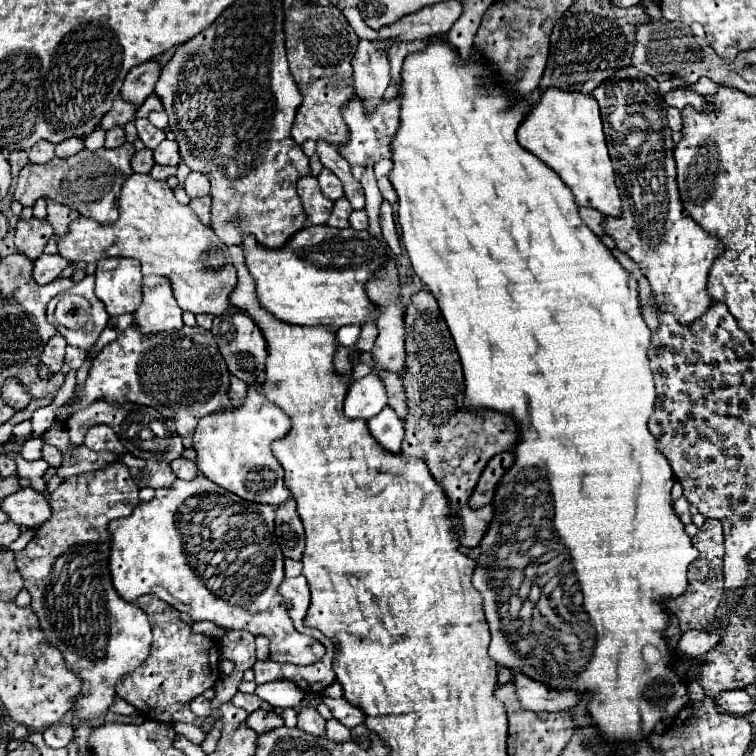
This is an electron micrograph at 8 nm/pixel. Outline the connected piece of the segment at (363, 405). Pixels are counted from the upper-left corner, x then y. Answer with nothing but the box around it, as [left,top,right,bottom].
[344,373,386,419]

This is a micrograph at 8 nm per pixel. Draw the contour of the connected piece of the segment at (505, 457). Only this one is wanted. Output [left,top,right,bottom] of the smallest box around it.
[468,451,514,507]

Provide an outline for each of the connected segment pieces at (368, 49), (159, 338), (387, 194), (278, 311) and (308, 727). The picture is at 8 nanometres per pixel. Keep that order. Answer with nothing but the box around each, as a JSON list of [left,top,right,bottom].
[[352,39,390,109],[72,325,230,437],[378,177,396,203],[244,225,388,329],[298,707,326,737]]

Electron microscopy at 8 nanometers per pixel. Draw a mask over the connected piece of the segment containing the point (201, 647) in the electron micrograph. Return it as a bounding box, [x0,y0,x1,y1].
[116,595,220,723]

